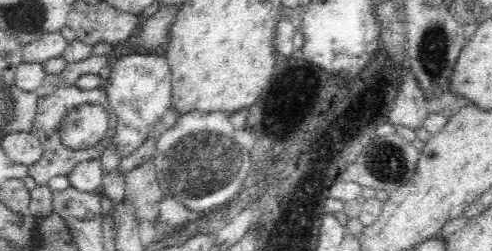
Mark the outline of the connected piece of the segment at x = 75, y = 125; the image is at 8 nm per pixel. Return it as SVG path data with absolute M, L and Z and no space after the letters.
M83 103L67 110L58 127L63 145L80 151L102 140L107 130L107 112L95 103Z

